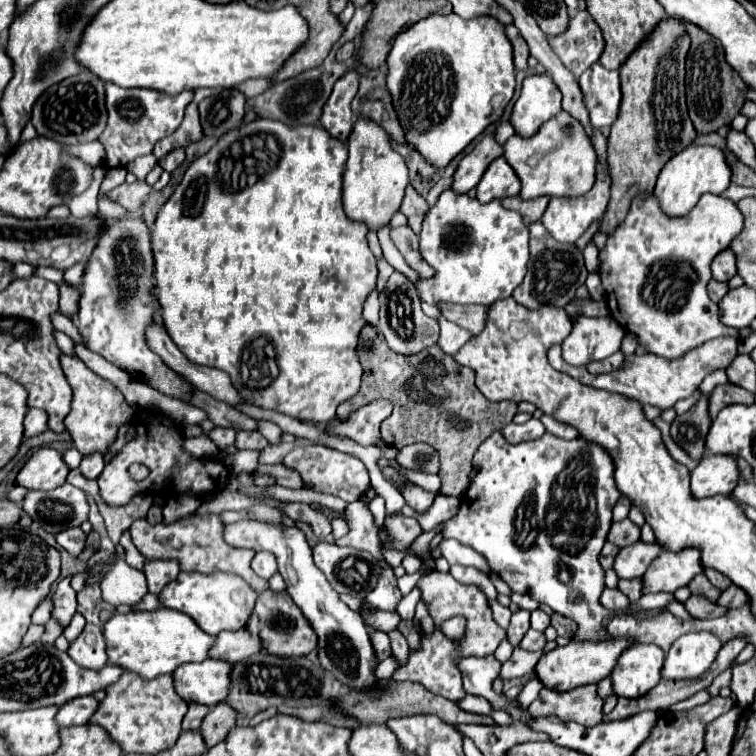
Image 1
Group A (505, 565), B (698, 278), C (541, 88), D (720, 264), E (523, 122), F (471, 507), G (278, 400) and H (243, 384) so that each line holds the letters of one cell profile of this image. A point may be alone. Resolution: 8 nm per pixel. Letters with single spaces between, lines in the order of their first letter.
A F
B
C E
D
G H

